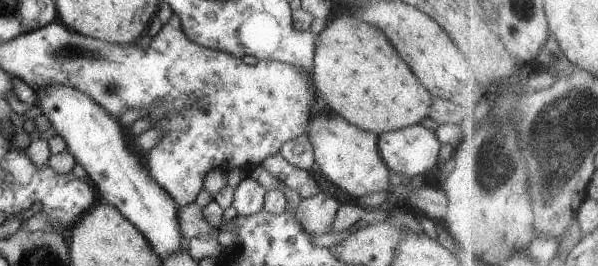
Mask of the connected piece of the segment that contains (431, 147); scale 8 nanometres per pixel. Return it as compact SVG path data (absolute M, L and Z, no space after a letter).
M415 124L378 135L377 147L381 159L396 176L428 176L431 169L435 169L435 165L441 163L445 157L445 149L437 139L435 132L425 128L422 124Z

